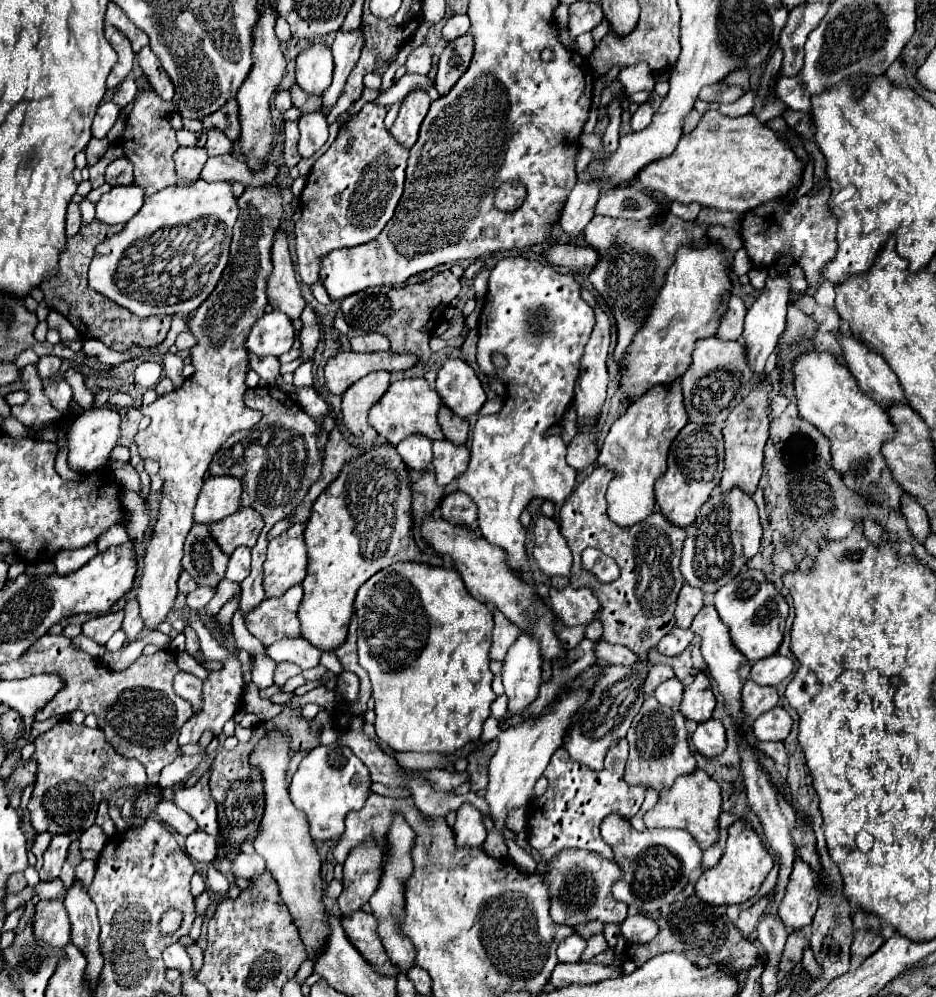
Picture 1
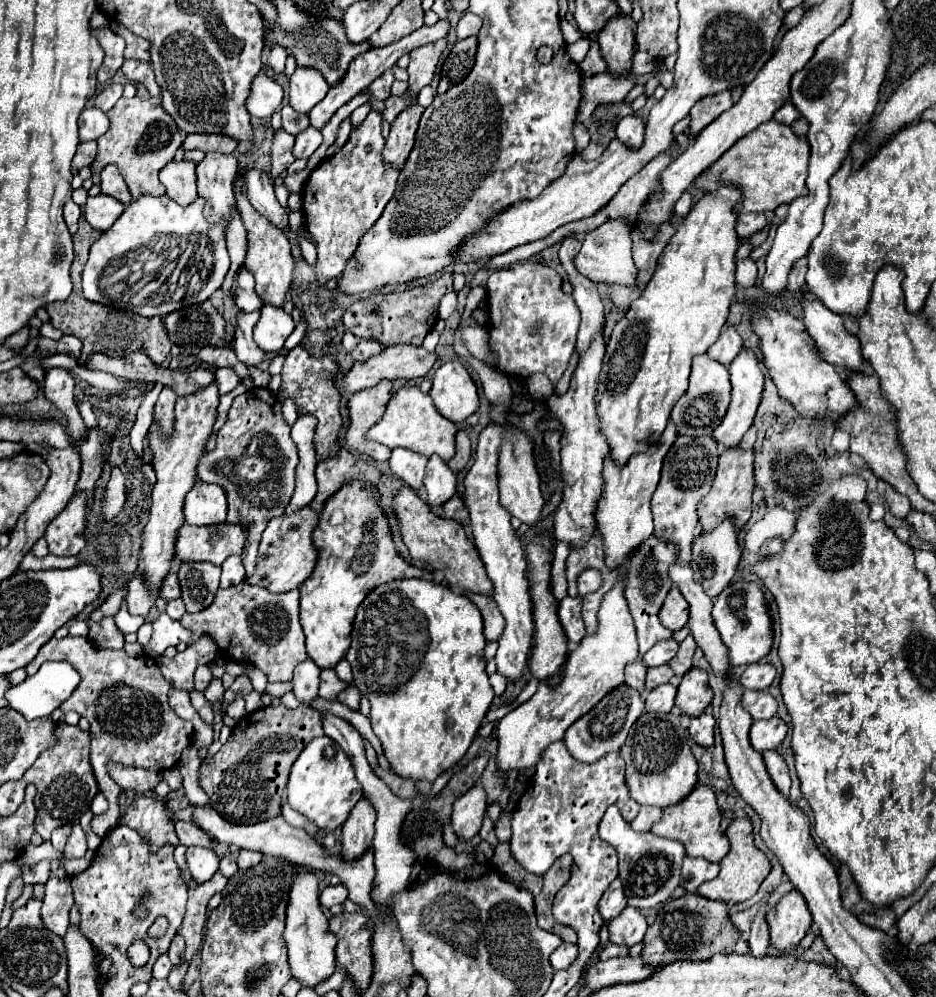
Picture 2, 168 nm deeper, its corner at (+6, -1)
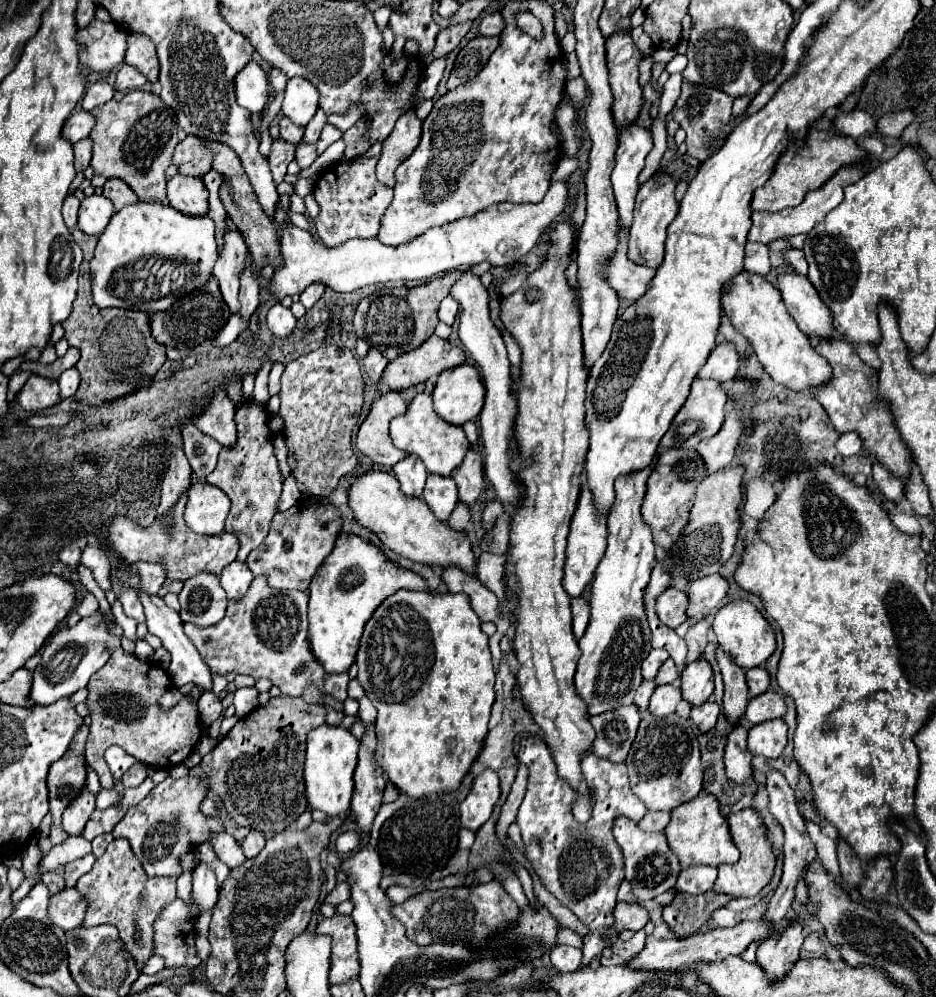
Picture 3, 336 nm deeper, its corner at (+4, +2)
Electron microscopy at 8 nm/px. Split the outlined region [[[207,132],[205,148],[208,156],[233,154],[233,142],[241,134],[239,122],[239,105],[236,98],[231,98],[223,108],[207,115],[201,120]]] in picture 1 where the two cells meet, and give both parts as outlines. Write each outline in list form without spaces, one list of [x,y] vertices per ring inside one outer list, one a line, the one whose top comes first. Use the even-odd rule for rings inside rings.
[[[231,98],[224,104],[223,108],[217,109],[215,113],[207,115],[201,120],[205,130],[216,128],[224,132],[230,140],[236,141],[241,134],[241,127],[239,122],[239,105],[236,98]]]
[[[210,128],[207,132],[205,148],[208,150],[208,156],[223,156],[233,154],[233,140],[225,136],[224,132],[216,128]]]

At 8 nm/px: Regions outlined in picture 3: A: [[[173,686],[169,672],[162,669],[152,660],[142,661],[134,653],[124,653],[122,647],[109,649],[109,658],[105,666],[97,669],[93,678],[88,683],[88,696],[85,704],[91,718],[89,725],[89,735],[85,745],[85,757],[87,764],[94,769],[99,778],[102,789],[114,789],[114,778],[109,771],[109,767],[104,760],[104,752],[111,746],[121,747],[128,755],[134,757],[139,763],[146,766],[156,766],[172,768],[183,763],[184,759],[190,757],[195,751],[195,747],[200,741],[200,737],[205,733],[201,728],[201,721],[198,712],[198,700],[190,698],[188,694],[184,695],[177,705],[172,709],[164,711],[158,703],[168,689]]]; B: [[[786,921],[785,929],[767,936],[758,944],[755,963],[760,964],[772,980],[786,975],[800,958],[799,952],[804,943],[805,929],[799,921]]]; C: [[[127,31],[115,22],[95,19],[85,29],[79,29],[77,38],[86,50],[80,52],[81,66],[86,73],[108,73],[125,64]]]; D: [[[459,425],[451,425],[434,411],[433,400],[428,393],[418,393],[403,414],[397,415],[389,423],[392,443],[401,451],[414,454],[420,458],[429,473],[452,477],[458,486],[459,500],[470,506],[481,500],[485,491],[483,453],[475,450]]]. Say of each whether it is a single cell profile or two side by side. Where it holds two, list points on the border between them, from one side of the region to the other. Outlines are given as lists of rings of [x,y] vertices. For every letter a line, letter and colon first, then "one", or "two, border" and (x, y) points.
A: one
B: one
C: one
D: two, border (471, 446), (467, 449), (461, 462), (451, 475)

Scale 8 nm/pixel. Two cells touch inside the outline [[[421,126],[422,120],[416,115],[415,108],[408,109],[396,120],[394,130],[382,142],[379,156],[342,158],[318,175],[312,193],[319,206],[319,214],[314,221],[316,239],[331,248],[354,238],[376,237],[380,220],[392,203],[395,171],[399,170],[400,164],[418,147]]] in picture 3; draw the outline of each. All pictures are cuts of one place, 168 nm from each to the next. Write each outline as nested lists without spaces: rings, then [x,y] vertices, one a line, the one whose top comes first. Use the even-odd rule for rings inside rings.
[[[415,108],[408,109],[396,120],[394,130],[382,142],[382,151],[375,167],[376,178],[380,183],[394,188],[395,171],[399,170],[400,164],[418,147],[421,126],[422,120],[416,115]]]
[[[376,157],[342,158],[318,175],[313,197],[318,203],[319,214],[314,221],[316,239],[325,246],[337,247],[354,238],[375,238],[380,228],[380,220],[392,203],[394,188],[380,183],[376,178]]]

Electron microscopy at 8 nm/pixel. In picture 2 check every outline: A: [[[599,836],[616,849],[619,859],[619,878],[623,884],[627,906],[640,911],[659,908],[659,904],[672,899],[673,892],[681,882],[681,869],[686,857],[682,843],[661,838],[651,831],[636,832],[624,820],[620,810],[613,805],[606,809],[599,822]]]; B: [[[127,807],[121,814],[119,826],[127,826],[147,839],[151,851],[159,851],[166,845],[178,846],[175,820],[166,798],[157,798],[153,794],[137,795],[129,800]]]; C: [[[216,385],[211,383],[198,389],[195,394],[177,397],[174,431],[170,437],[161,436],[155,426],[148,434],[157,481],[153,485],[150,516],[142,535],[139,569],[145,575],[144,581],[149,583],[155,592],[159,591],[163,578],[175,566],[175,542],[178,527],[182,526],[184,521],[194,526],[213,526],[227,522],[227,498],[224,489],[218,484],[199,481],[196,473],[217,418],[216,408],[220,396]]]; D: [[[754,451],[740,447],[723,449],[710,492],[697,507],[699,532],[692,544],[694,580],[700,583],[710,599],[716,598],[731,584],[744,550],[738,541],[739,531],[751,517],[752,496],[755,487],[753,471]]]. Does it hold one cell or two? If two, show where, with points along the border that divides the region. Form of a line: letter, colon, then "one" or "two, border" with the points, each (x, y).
A: one
B: one
C: two, border (197, 479), (183, 499), (182, 513), (185, 520)
D: two, border (738, 531), (728, 519), (724, 519), (712, 530), (699, 532)

